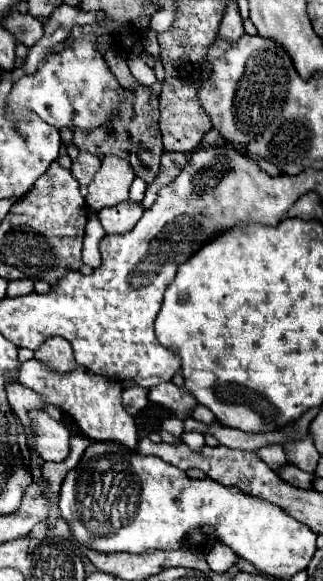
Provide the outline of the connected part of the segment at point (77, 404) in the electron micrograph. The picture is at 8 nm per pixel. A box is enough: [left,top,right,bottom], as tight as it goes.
[19,358,137,450]

